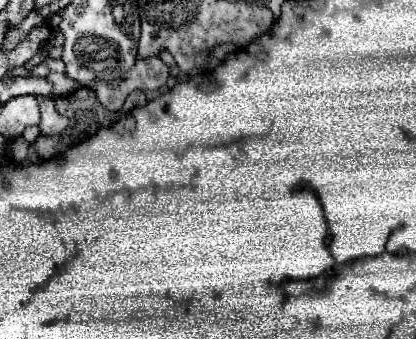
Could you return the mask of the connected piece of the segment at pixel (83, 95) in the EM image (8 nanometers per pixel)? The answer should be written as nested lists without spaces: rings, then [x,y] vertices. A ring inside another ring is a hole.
[[[80,88],[68,96],[56,98],[56,110],[66,118],[100,118],[104,126],[112,126],[118,120],[116,114],[108,112],[96,100],[96,94],[90,88]],[[106,118],[114,118],[114,120],[106,122]]]

